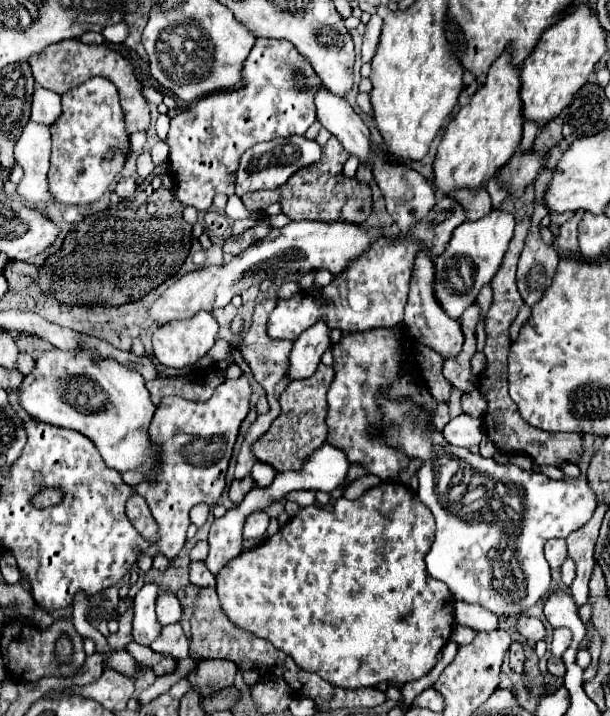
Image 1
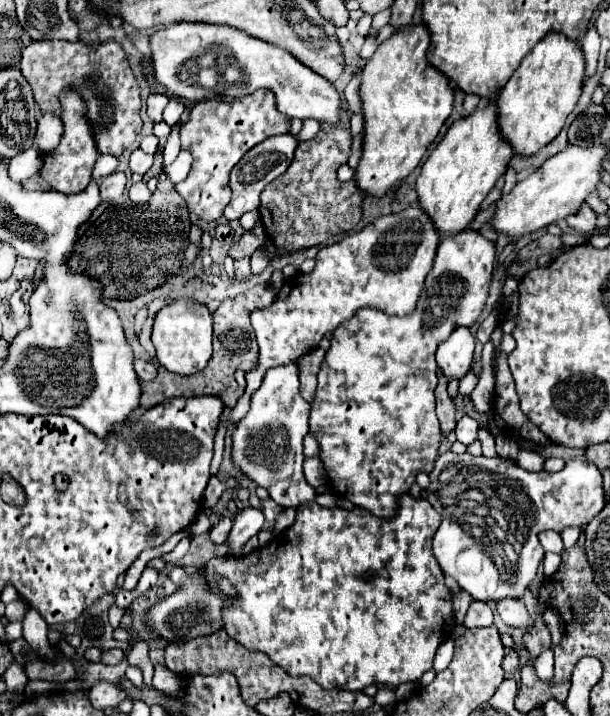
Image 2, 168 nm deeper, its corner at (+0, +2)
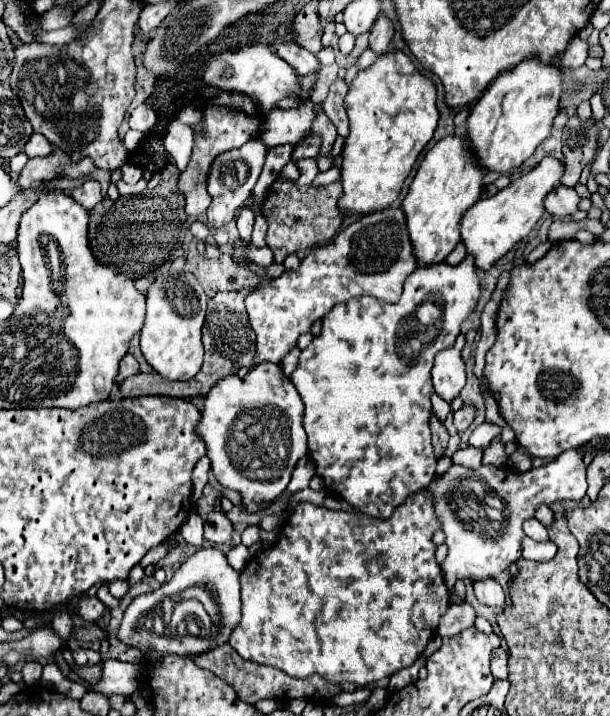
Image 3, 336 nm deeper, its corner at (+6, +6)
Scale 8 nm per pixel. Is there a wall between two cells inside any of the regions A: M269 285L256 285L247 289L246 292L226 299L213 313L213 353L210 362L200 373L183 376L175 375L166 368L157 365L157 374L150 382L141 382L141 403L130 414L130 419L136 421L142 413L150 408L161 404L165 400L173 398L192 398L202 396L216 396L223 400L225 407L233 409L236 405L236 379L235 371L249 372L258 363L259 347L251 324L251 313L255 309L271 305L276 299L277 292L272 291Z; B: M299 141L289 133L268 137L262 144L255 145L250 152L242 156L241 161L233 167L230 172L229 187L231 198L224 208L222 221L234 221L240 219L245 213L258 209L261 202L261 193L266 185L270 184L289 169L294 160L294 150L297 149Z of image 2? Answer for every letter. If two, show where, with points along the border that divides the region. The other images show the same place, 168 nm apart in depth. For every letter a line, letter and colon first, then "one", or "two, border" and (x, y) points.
A: one
B: one

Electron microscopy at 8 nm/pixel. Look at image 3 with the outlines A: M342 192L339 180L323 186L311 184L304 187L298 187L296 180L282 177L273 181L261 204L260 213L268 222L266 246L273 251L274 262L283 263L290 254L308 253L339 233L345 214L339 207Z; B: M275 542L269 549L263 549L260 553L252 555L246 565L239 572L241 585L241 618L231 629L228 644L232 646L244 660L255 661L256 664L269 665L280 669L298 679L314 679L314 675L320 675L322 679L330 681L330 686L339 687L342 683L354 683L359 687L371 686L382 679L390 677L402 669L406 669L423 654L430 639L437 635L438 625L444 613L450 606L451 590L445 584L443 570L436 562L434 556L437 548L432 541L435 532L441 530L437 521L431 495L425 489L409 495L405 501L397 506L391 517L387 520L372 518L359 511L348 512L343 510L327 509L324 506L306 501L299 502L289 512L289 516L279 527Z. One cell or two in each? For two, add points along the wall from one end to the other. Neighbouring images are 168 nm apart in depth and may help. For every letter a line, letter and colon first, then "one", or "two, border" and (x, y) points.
A: one
B: one

